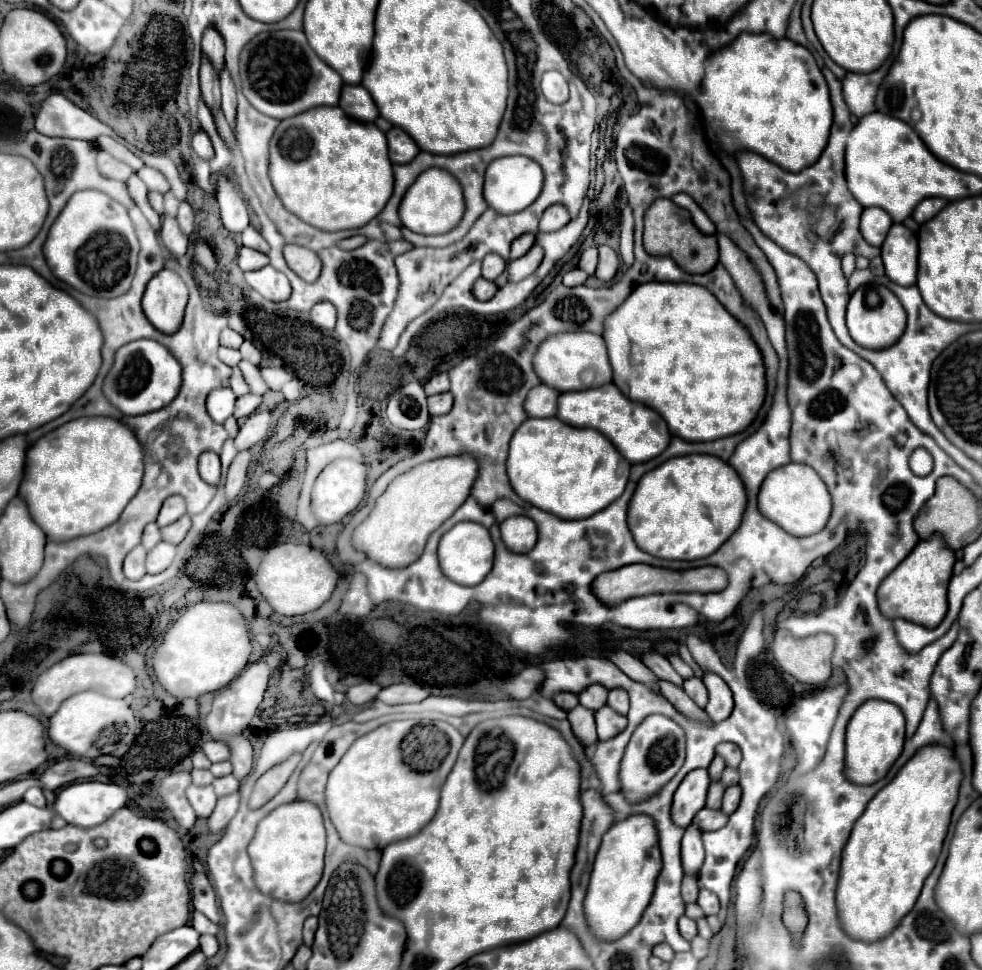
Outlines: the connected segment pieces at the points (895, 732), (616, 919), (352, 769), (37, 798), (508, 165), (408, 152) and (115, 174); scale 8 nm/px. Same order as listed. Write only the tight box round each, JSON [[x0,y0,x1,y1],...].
[[844,700,904,786],[584,816,662,942],[324,720,462,850],[24,786,46,808],[484,156,542,216],[386,128,420,164],[98,152,134,180]]

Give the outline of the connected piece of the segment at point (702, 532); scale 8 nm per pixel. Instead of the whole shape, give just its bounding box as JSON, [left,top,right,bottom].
[628,454,744,560]

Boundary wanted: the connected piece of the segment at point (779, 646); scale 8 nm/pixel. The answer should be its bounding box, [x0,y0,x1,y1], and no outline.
[772,630,834,686]

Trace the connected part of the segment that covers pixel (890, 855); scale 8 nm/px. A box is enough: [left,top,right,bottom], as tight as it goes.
[836,746,962,940]

